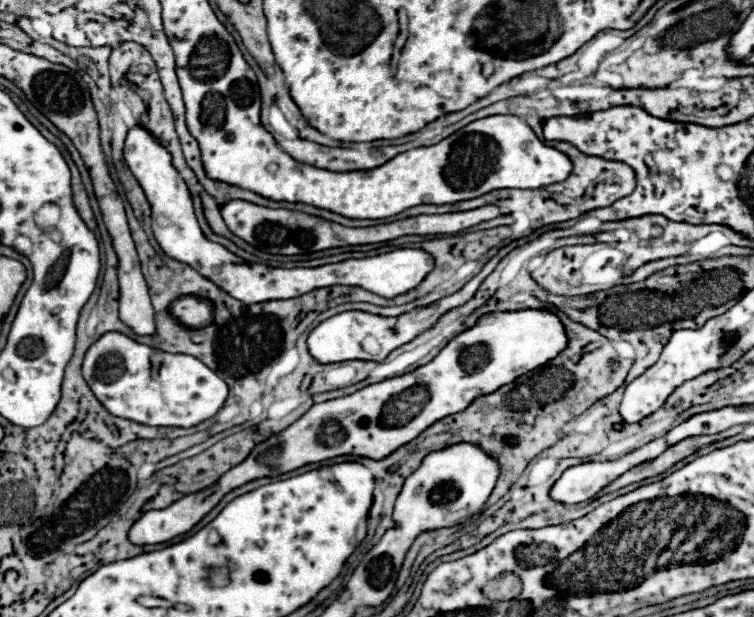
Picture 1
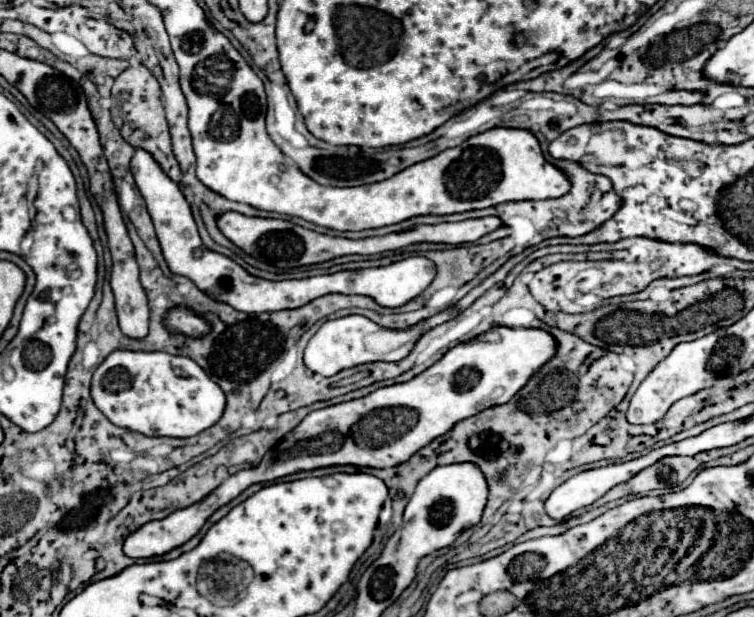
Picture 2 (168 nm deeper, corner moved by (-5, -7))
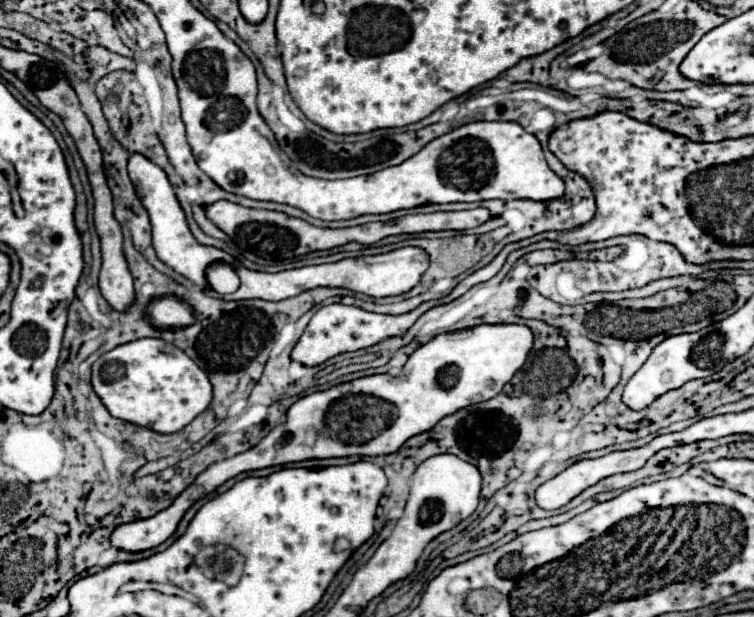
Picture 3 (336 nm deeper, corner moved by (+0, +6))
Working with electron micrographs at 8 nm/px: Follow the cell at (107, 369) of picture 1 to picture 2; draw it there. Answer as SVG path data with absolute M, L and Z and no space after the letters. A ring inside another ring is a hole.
M112 351L94 371L92 399L114 425L150 437L194 437L200 431L212 427L222 417L226 407L224 391L206 375L198 363L194 363L190 357L176 357L162 351Z

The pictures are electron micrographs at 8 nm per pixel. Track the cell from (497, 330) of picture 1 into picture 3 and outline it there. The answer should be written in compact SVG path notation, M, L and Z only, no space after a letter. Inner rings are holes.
M481 324L435 336L409 356L403 372L395 378L389 374L375 374L301 396L287 410L285 422L275 426L257 446L205 468L195 482L183 490L167 510L155 514L155 518L117 526L111 534L111 544L125 552L141 552L159 546L175 532L187 508L199 500L203 492L211 494L217 486L247 470L313 458L393 454L411 436L431 430L441 418L497 396L523 366L531 346L533 334L527 326Z

